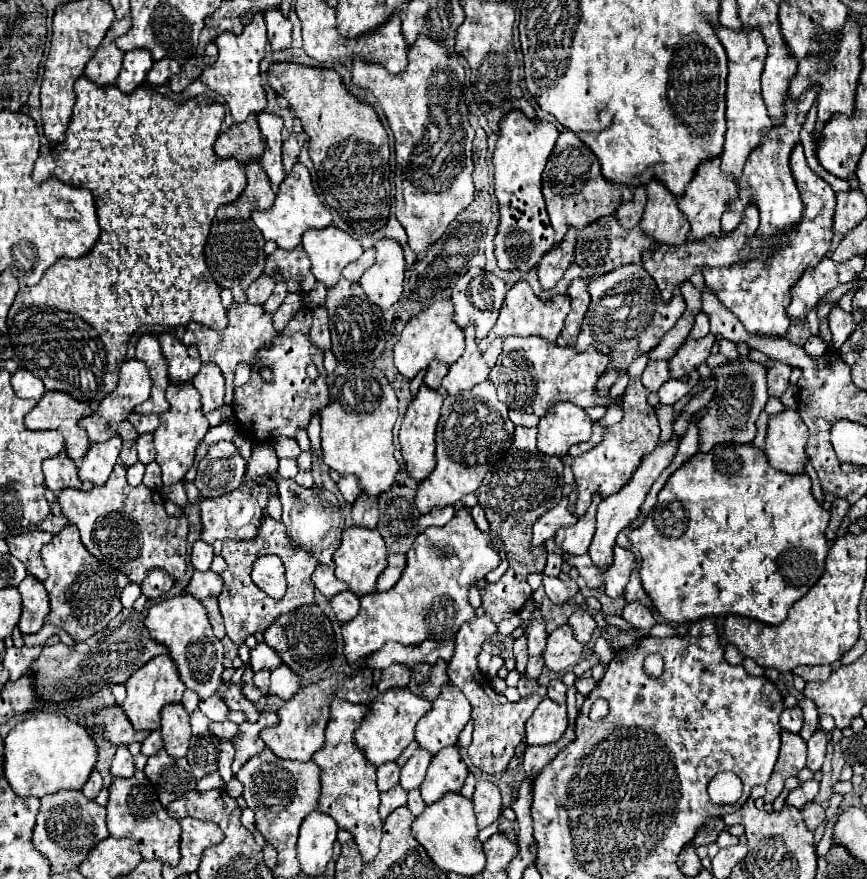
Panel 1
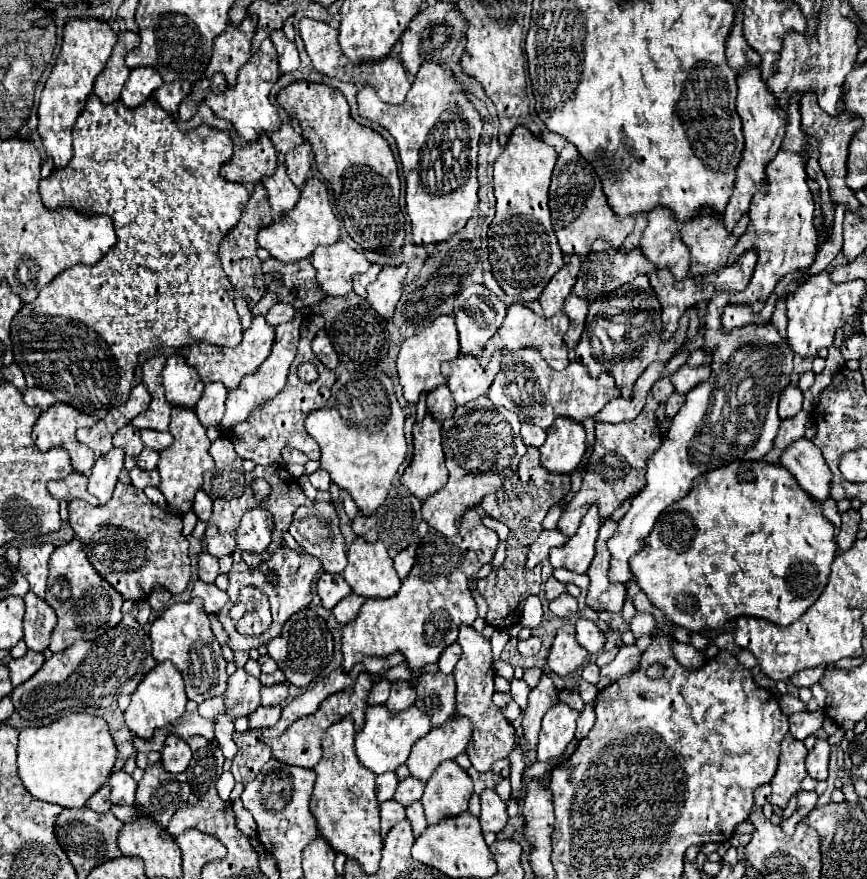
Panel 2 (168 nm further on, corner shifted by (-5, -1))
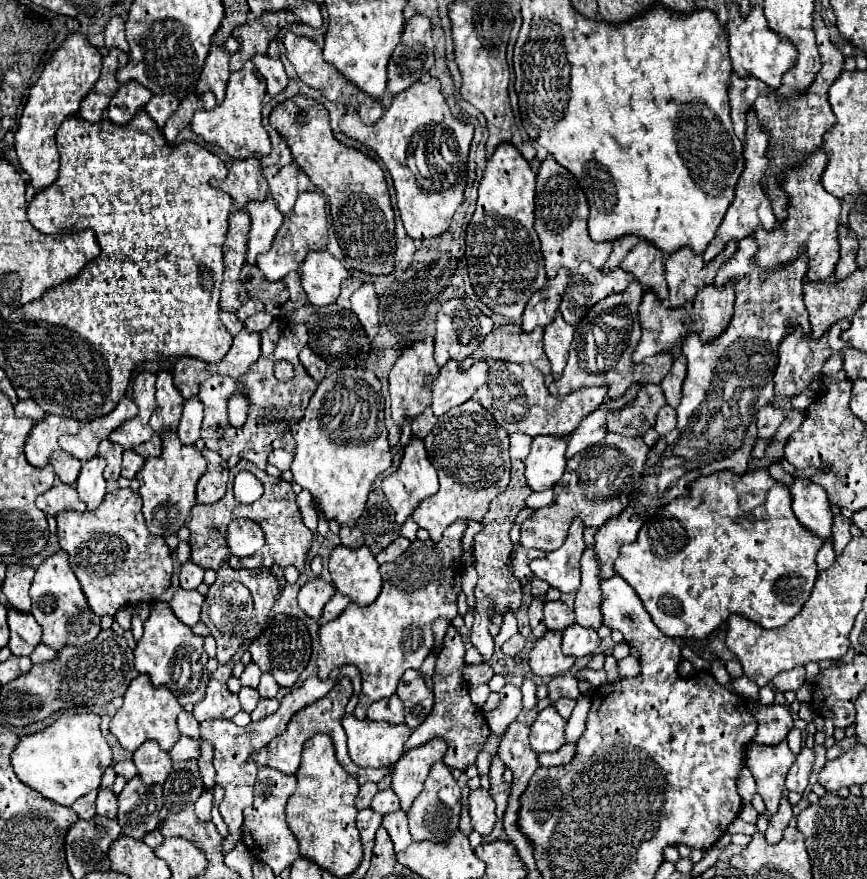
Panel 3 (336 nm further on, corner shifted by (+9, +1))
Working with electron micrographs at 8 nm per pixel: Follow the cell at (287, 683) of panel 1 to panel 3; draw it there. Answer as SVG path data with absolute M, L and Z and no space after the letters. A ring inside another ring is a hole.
M242 686L240 692L238 692L238 698L240 698L240 704L242 704L242 710L246 712L252 712L260 700L260 694L256 688L250 688L250 686Z

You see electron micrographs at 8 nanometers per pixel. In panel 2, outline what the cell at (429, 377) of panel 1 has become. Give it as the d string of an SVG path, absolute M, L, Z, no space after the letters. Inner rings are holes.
M440 386L438 390L428 394L428 412L432 414L432 418L442 422L454 414L454 408L456 404L452 402L452 394L448 386Z

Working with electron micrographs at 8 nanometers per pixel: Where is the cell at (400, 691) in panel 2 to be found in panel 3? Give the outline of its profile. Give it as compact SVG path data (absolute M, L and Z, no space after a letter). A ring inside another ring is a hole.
M396 694L386 700L378 700L378 702L370 704L368 718L370 720L388 720L392 724L404 722L404 704L402 704L402 700L398 700Z

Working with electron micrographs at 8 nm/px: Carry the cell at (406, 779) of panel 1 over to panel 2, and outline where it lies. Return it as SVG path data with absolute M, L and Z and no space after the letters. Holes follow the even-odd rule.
M408 776L406 780L402 780L396 788L396 794L394 794L394 800L402 806L410 806L414 802L418 802L422 798L422 792L424 792L424 784L418 782L416 778Z

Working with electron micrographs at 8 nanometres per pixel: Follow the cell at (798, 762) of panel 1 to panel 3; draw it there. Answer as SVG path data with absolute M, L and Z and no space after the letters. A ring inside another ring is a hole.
M752 742L748 748L746 766L750 768L758 794L764 798L764 804L770 814L778 812L778 804L784 792L784 780L796 756L786 742L776 746L762 746Z

